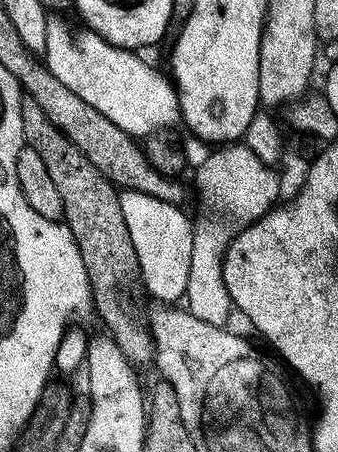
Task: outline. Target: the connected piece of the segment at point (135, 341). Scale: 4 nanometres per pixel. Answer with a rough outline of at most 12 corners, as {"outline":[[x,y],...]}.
{"outline":[[21,99],[108,335],[133,368],[154,361],[133,315],[139,270],[118,187]]}

